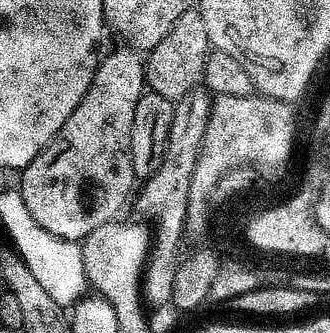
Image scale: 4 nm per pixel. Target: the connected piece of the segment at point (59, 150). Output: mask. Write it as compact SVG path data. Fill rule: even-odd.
M128 46L122 49L122 52L113 52L98 63L93 85L87 90L79 110L75 110L61 131L59 139L50 144L30 168L20 173L19 191L23 202L27 202L27 210L31 210L31 218L59 240L84 242L101 226L113 224L116 216L124 210L129 195L134 195L133 184L138 183L131 158L131 126L135 126L135 110L147 92L146 61L142 53Z

